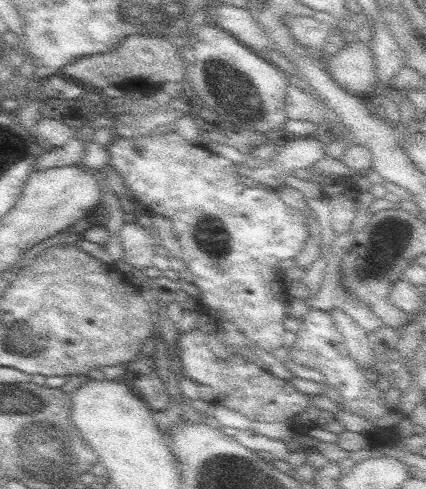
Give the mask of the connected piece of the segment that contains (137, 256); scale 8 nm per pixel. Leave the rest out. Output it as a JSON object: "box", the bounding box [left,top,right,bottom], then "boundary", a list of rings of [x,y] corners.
{"box":[118,222,156,271],"boundary":[[[138,222],[125,223],[118,236],[123,246],[123,260],[130,263],[133,270],[143,271],[153,266],[156,241],[148,233],[148,228]]]}

